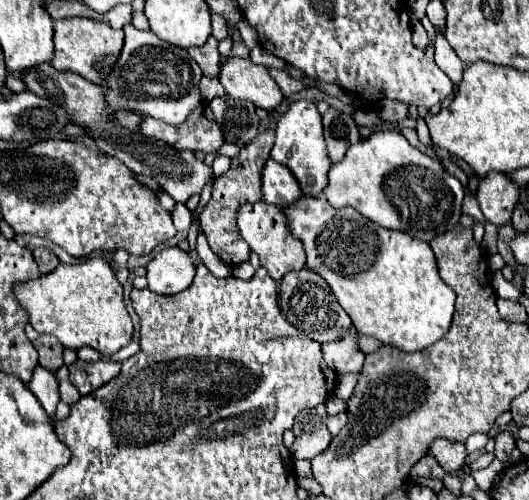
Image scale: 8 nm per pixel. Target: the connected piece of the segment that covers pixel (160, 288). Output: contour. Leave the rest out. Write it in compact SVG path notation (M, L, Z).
M180 247L162 249L148 265L146 265L148 289L160 295L172 295L184 291L194 275L196 267L186 251Z

